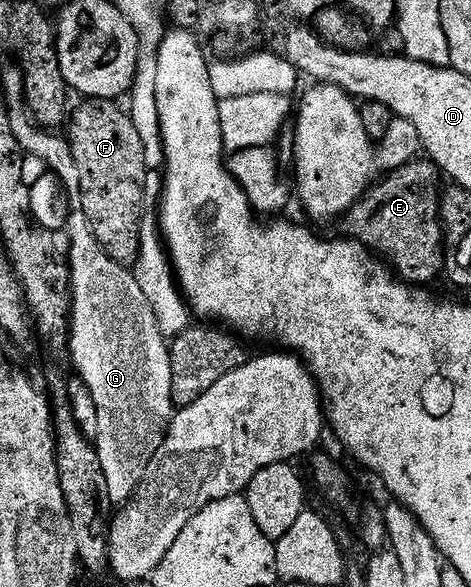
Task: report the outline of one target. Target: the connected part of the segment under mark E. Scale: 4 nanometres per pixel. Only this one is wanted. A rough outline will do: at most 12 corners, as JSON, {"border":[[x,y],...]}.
{"border":[[418,156],[366,190],[344,233],[396,277],[445,264],[437,163]]}

